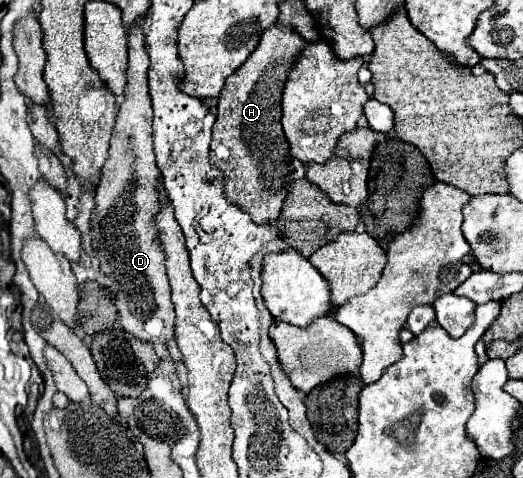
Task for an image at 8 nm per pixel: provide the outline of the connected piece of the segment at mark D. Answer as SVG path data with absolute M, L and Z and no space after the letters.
M142 23L134 25L128 31L128 85L124 93L124 103L120 105L120 113L114 125L114 133L110 139L110 157L102 167L100 185L96 189L96 217L92 221L92 239L96 247L96 255L100 259L102 273L120 283L118 293L114 295L114 303L118 309L120 325L134 337L168 345L174 339L174 305L170 301L170 285L164 267L164 251L158 241L158 229L154 227L154 215L158 213L158 187L160 187L160 171L156 167L154 151L152 151L152 99L148 93L148 53L144 47L144 31Z

